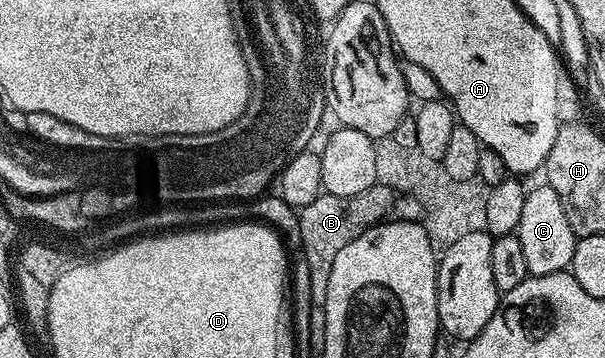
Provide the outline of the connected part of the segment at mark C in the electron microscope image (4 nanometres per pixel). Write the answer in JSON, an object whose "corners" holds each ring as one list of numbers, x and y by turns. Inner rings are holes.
{"corners":[[539,182,535,188,531,187,527,191,516,235,532,276,567,271,579,241,568,222,568,214,564,214,564,202,560,202,560,194,556,194,556,190,552,190,552,186,545,182]]}

